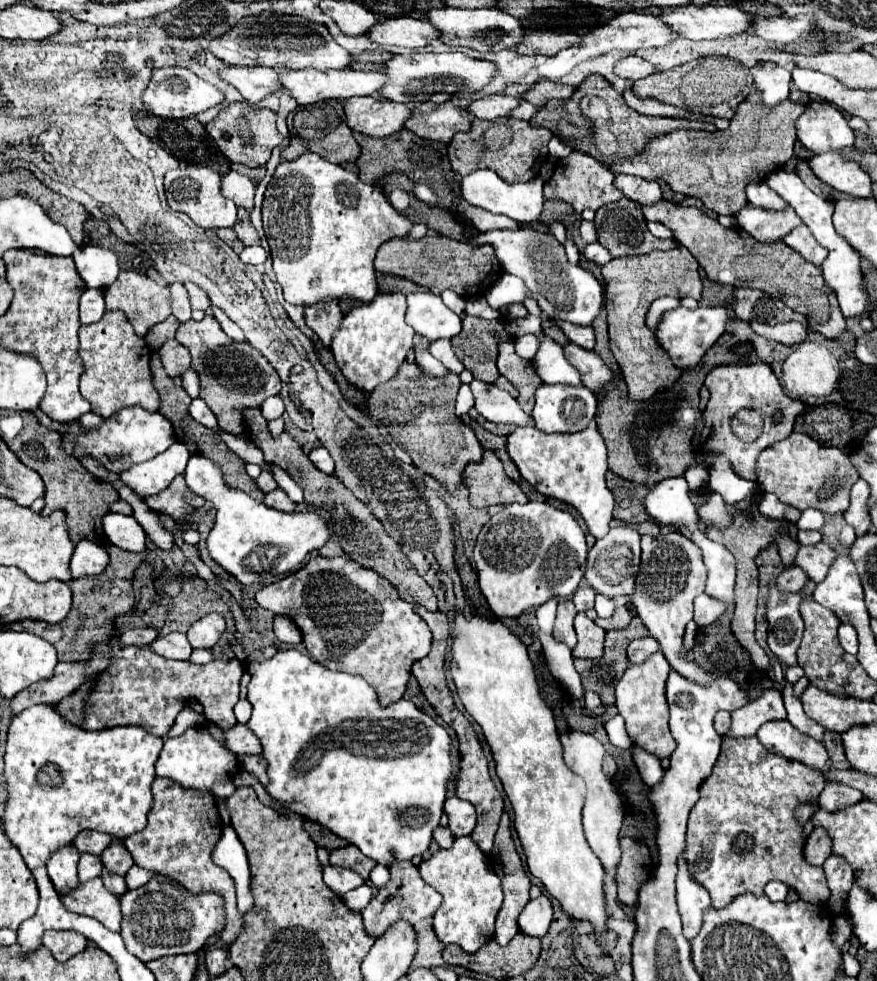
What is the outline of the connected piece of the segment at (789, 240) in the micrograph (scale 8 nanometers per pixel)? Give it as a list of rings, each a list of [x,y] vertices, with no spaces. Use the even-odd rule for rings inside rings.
[[[800,226],[800,228],[792,230],[784,238],[784,244],[798,250],[798,254],[802,254],[802,258],[806,258],[808,262],[812,262],[816,266],[820,266],[826,258],[826,248],[816,242],[816,238],[812,236],[812,232],[806,226]]]

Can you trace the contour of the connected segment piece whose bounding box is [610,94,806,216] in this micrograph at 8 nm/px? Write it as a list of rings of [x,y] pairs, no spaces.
[[[750,94],[750,98],[736,108],[736,116],[730,120],[730,126],[726,130],[676,130],[658,136],[638,158],[618,162],[610,166],[610,170],[642,176],[646,180],[662,178],[674,192],[700,198],[708,210],[714,210],[716,214],[736,216],[738,210],[748,204],[744,194],[746,186],[750,182],[762,182],[770,172],[780,170],[784,162],[794,156],[794,122],[804,112],[804,108],[804,104],[792,104],[790,100],[786,100],[772,110],[764,110],[758,104],[758,98]]]

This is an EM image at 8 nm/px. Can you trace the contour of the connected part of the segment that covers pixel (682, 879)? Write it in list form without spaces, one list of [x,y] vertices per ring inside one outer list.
[[[684,852],[678,858],[676,900],[678,900],[678,910],[680,910],[680,916],[682,916],[682,922],[684,922],[684,936],[688,940],[692,940],[702,926],[704,908],[710,906],[710,894],[690,874]]]

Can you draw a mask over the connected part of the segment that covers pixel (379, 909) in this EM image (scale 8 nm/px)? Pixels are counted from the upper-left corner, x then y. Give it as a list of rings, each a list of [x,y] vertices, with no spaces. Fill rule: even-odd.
[[[400,862],[400,864],[390,866],[388,886],[384,890],[380,890],[360,914],[362,914],[364,928],[366,928],[368,936],[376,940],[376,938],[380,938],[382,932],[386,932],[398,920],[404,920],[404,922],[414,926],[420,920],[424,920],[428,916],[434,916],[440,902],[442,902],[442,896],[422,880],[418,868],[412,862]]]

